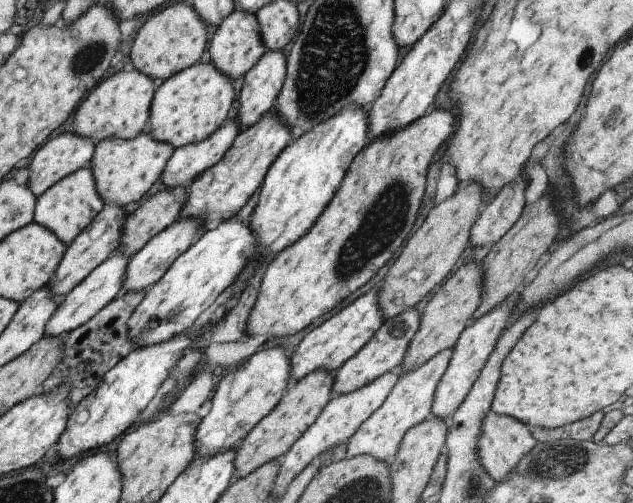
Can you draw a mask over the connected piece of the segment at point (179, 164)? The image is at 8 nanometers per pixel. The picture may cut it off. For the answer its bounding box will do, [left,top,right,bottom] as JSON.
[159,118,240,189]

